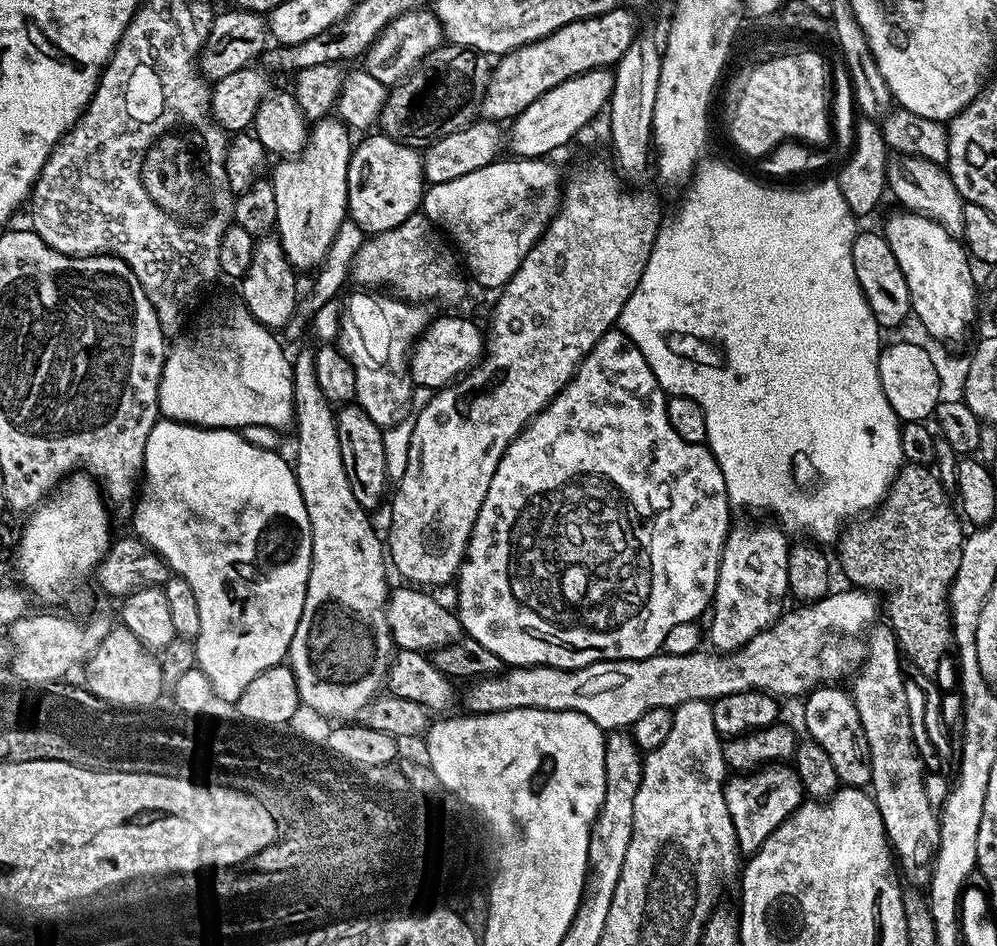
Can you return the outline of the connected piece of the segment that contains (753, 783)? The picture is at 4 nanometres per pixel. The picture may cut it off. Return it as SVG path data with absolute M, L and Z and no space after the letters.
M769 766L758 772L733 775L725 783L724 793L726 810L730 810L734 822L736 846L744 854L757 852L762 842L766 842L766 838L770 838L770 834L774 834L774 830L778 830L778 826L782 826L788 815L806 799L802 782L792 766Z

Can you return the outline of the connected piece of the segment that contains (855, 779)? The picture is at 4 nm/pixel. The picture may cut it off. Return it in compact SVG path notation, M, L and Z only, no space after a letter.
M821 686L809 692L803 704L807 735L818 746L822 746L822 750L826 750L830 762L834 762L834 770L841 785L867 789L872 782L870 746L866 730L862 726L862 718L858 718L856 703L851 695L845 689L843 692L840 686Z

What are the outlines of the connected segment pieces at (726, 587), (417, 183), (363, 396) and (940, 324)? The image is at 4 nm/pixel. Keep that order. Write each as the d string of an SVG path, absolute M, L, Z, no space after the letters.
M740 524L729 531L728 540L724 543L724 553L720 559L716 594L712 597L710 605L712 625L706 628L707 639L708 636L712 639L711 647L717 653L739 651L759 632L771 627L785 611L784 599L787 601L790 596L788 591L790 540L783 527L772 524Z
M365 135L361 139L365 140L361 144L359 141L353 147L352 157L348 163L348 216L365 234L394 230L394 226L406 222L406 218L417 215L426 191L424 161L421 153L415 147L391 140L389 136L372 135Z
M356 290L343 305L338 347L354 366L355 403L380 429L390 429L409 415L414 385L408 362L416 341L430 324L430 316L424 310L419 304L380 290Z
M900 210L882 227L882 234L890 242L890 250L894 250L894 258L898 258L898 266L902 266L902 274L912 295L912 312L926 328L928 334L938 341L951 342L960 340L968 332L968 327L976 320L976 293L978 287L971 278L969 253L965 245L955 235L945 230L942 225L930 217L918 212Z

